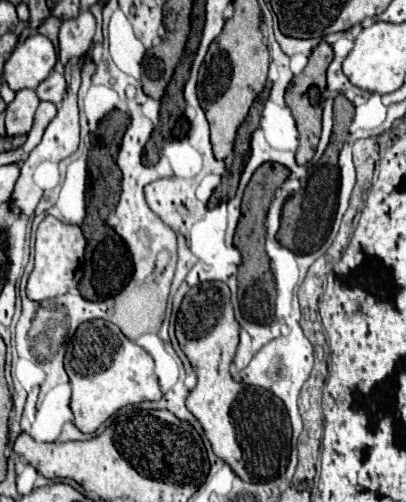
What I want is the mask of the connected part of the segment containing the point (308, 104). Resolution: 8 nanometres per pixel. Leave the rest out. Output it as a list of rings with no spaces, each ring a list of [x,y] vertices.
[[[320,42],[314,52],[310,54],[310,60],[306,64],[306,68],[292,78],[290,86],[288,86],[288,92],[286,92],[286,104],[290,106],[292,114],[294,114],[294,120],[296,120],[296,126],[298,126],[298,132],[300,132],[300,146],[296,150],[296,162],[298,164],[306,164],[312,160],[314,152],[316,152],[316,146],[318,146],[318,140],[320,140],[320,130],[322,130],[322,90],[326,88],[326,68],[328,64],[332,62],[334,58],[334,52],[332,52],[332,46],[328,42]]]

